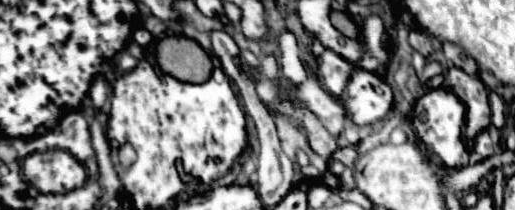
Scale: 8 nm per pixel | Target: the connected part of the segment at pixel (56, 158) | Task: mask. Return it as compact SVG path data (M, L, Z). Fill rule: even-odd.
M65 150L35 152L21 160L25 182L45 194L65 194L87 180L85 166Z

